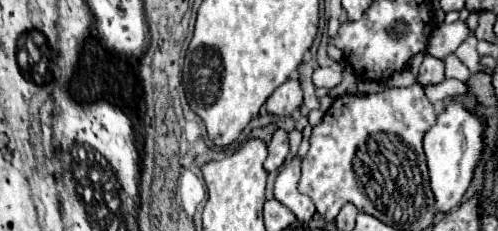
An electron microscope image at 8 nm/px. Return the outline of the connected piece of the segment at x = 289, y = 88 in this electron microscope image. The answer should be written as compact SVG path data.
M287 79L281 87L273 91L273 95L267 99L267 111L275 115L291 115L295 109L299 109L303 103L303 89L299 79Z

